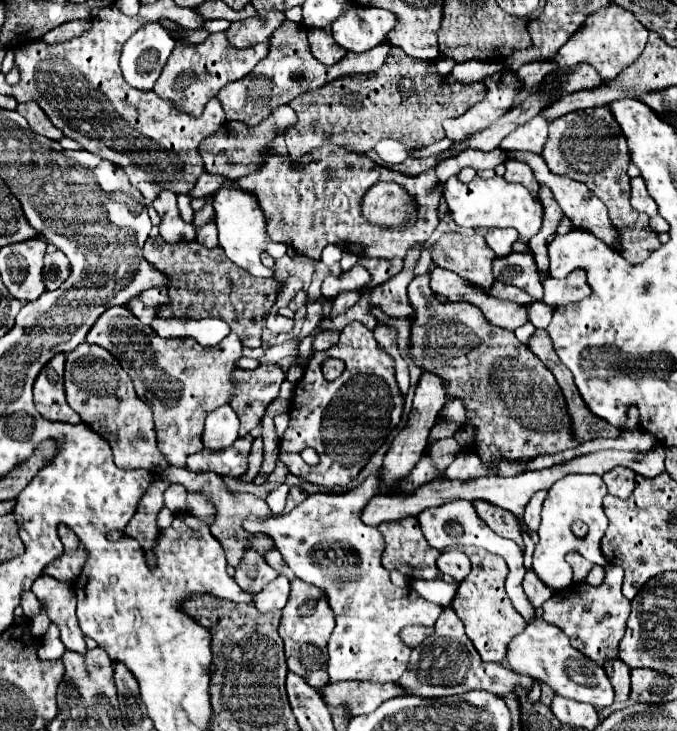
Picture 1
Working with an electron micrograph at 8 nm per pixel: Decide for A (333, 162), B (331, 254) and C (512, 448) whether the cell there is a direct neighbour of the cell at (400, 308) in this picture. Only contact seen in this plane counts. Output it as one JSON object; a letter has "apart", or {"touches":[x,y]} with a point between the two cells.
{"A":{"touches":[407,252]},"B":"apart","C":{"touches":[408,296]}}

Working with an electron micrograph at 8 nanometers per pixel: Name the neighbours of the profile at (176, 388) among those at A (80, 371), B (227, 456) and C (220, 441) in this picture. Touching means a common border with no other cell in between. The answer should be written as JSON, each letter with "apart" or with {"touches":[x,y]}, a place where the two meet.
{"A":{"touches":[137,395]},"B":{"touches":[191,454]},"C":{"touches":[204,422]}}

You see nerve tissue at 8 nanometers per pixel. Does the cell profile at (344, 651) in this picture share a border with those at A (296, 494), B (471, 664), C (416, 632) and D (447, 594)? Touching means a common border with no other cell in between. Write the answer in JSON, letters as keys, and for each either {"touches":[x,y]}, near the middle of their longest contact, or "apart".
{"A":{"touches":[296,505]},"B":{"touches":[406,667]},"C":{"touches":[411,625]},"D":{"touches":[423,597]}}

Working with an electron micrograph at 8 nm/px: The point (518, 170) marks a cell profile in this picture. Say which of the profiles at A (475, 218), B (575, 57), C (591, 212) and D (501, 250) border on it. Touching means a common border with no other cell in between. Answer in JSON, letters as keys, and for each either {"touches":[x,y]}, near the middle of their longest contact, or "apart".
{"A":{"touches":[520,184]},"B":"apart","C":{"touches":[528,166]},"D":"apart"}

